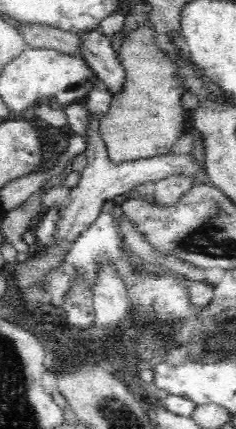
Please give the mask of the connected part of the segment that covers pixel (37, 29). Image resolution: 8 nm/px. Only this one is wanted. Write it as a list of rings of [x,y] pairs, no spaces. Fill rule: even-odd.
[[[22,24],[19,28],[29,48],[54,49],[74,57],[84,57],[81,52],[81,40],[75,33],[41,24]]]

